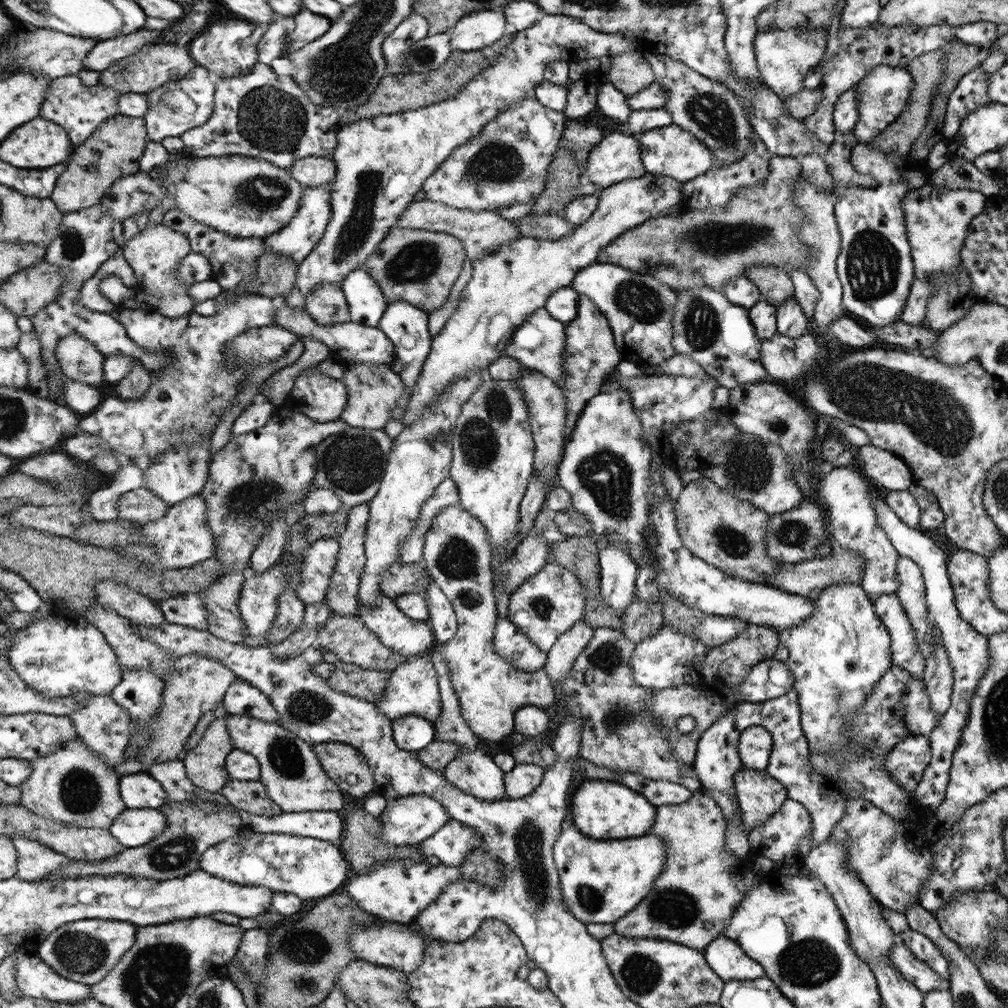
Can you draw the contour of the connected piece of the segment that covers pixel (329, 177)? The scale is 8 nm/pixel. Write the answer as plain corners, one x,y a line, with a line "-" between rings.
308,156
296,160
290,171
303,188
322,187
335,179
337,167
333,160
327,157

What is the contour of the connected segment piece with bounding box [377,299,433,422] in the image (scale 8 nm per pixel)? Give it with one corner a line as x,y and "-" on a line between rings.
389,299
385,314
377,326
381,331
385,331
385,334
393,341
393,345
396,347
396,356
405,364
405,369
400,372
401,379
405,383
405,390
393,410
391,417
393,421
402,422
404,420
413,390
424,372
426,357
432,352
433,336
429,326
429,315
426,311
396,299

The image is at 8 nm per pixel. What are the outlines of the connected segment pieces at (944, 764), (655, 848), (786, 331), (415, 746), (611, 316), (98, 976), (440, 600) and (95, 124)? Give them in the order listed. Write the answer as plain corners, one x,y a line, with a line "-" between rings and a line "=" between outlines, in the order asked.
873,485
870,490
873,505
877,509
877,521
886,531
893,547
900,556
911,558
920,568
924,579
926,605
928,613
934,620
934,626
939,630
942,638
942,646
949,656
953,670
953,691
948,710
941,717
941,722
932,733
928,734
932,750
931,761
924,769
923,777
916,788
917,802
921,808
933,811
945,797
949,772
953,763
953,755
959,746
963,728
967,725
967,718
971,710
971,702
980,679
984,677
986,668
990,665
988,656
988,636
979,634
972,625
965,622
958,613
954,603
954,593
947,573
946,554
936,546
936,543
928,538
921,529
912,528
904,522
885,503
=
572,823
566,825
564,833
560,834
554,844
554,857
558,873
560,873
565,902
569,910
586,925
591,922
613,924
625,914
632,912
652,891
656,878
662,874
667,855
667,848
662,837
650,832
636,838
594,840
594,838
584,836
=
795,297
777,306
777,332
788,338
798,338
813,330
812,320
808,320
803,308
=
406,715
392,721
393,738
401,750
418,752
439,739
433,723
418,715
=
595,263
583,269
570,286
578,294
593,299
605,313
625,360
639,365
658,365
678,352
673,345
673,316
678,292
658,278
647,272
641,275
624,267
=
85,918
62,925
40,944
42,958
60,976
92,986
100,982
136,944
137,926
128,921
=
432,580
429,582
428,600
430,602
431,620
428,622
437,642
444,644
450,641
458,630
457,617
450,599
439,589
439,586
=
77,74
61,76
53,79
46,95
46,102
42,109
42,116
50,122
58,122
69,132
69,138
74,147
83,145
109,118
120,112
119,98
121,93
111,86
97,83
86,86

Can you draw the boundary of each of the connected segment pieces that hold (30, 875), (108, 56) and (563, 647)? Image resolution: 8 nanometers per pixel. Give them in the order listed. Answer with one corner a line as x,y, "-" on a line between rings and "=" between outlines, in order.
18,833
12,839
16,843
20,859
17,877
22,880
30,882
45,880
47,874
76,861
48,848
39,840
32,840
=
138,30
138,34
127,34
108,39
106,42
98,42
83,58
82,70
96,70
101,73
114,61
136,54
146,44
158,40
158,34
158,30
=
578,622
573,629
558,638
553,649
547,653
548,664
544,667
544,671
549,672
550,680
553,680
553,685
557,689
573,669
574,661
585,653
594,632
595,630
588,623

